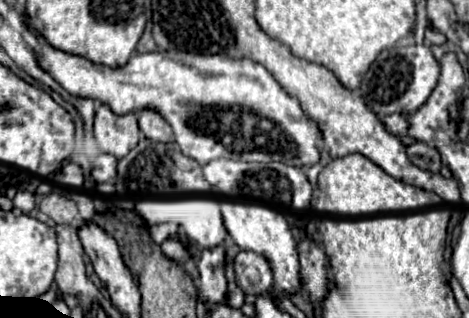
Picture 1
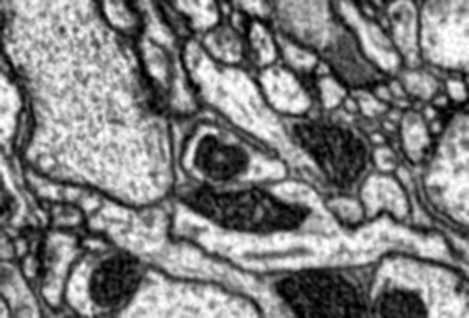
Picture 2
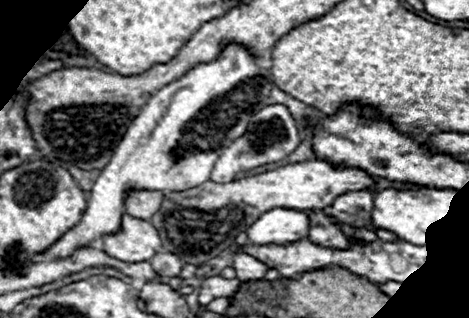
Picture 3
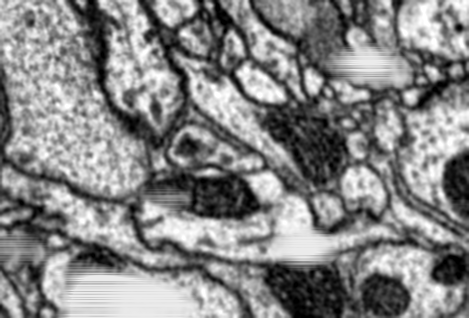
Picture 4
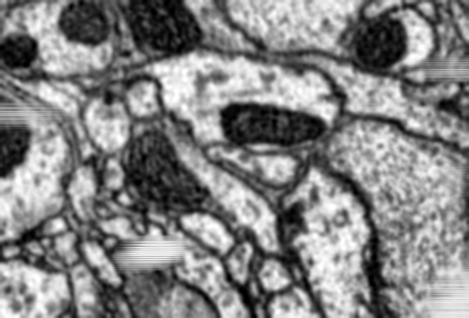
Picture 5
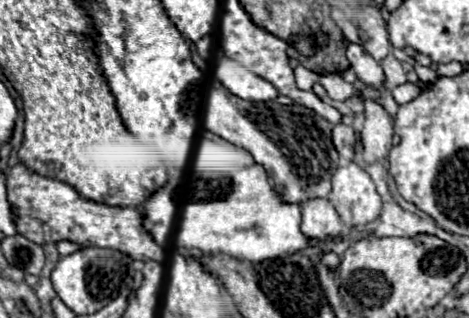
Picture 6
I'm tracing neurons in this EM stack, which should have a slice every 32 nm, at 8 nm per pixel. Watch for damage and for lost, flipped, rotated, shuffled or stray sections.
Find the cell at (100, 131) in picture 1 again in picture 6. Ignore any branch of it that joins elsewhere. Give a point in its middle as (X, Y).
(355, 196)

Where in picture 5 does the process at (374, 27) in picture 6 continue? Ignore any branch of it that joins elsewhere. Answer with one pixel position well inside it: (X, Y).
(88, 296)

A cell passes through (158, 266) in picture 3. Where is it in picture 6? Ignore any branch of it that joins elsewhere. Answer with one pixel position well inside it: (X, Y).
(344, 137)

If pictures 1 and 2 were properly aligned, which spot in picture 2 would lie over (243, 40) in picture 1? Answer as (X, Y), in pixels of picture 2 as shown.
(267, 287)

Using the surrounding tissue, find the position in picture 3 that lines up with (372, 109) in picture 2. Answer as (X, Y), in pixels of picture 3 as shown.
(212, 287)

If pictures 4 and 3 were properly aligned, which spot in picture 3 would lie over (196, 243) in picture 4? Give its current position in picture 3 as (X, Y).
(194, 76)

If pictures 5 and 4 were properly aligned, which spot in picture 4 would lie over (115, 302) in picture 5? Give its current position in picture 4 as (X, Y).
(356, 18)

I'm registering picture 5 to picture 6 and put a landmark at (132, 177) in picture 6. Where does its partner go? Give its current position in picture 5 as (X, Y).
(357, 142)

